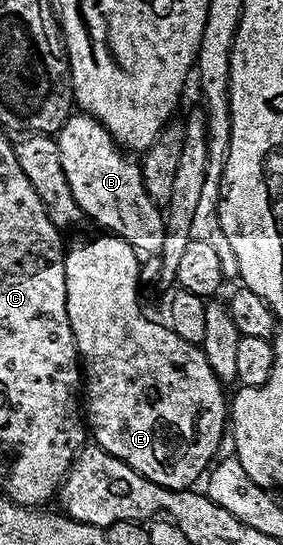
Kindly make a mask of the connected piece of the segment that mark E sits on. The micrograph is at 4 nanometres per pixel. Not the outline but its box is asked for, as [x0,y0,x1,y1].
[65,234,227,489]

